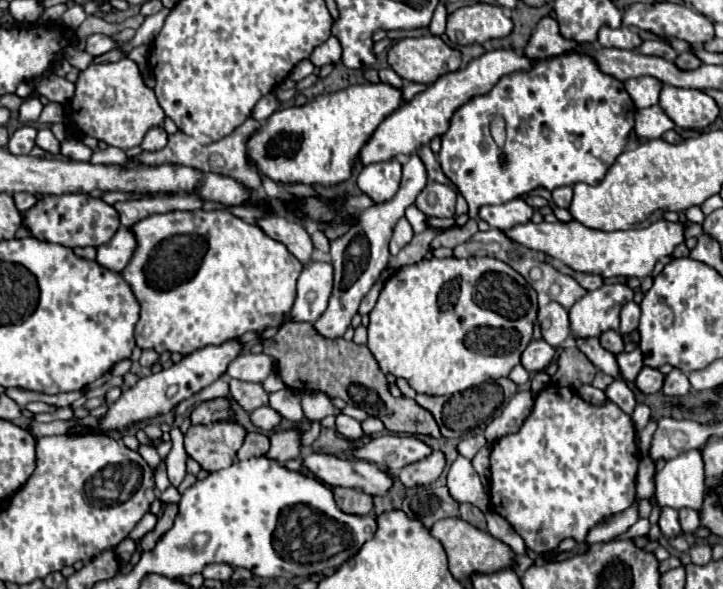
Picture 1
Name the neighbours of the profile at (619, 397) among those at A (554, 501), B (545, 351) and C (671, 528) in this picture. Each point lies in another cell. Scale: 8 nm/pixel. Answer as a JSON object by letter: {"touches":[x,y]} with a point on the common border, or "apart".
{"A":{"touches":[619,407]},"B":"apart","C":"apart"}

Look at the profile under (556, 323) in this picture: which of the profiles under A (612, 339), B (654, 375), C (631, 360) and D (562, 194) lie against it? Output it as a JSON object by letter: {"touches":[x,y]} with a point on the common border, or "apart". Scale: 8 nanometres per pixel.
{"A":"apart","B":"apart","C":"apart","D":"apart"}

